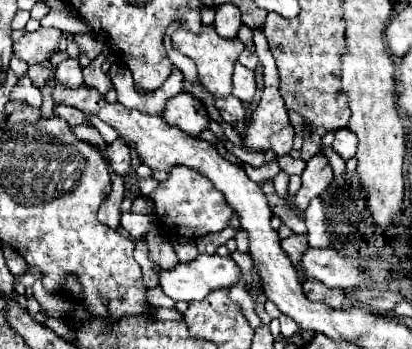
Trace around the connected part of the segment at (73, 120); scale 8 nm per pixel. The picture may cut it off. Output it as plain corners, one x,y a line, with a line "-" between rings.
55,105
53,111
57,111
57,115
61,115
61,117
65,117
65,121
67,121
71,127
87,125
87,123
89,123
87,117
85,117
81,111
73,111
73,107
57,107
57,105

